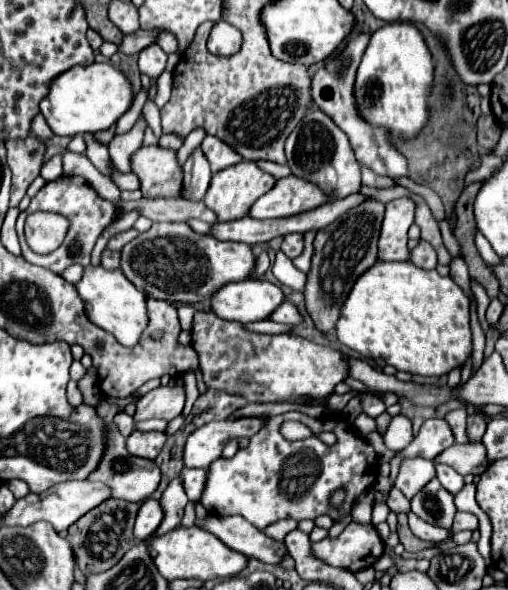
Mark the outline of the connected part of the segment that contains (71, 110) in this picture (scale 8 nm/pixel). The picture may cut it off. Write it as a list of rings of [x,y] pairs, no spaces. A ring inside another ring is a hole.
[[[93,63],[93,65],[75,65],[65,73],[59,73],[49,85],[49,95],[41,101],[39,109],[55,135],[83,135],[87,131],[97,133],[109,129],[131,105],[133,91],[125,75],[115,69],[111,63]]]

